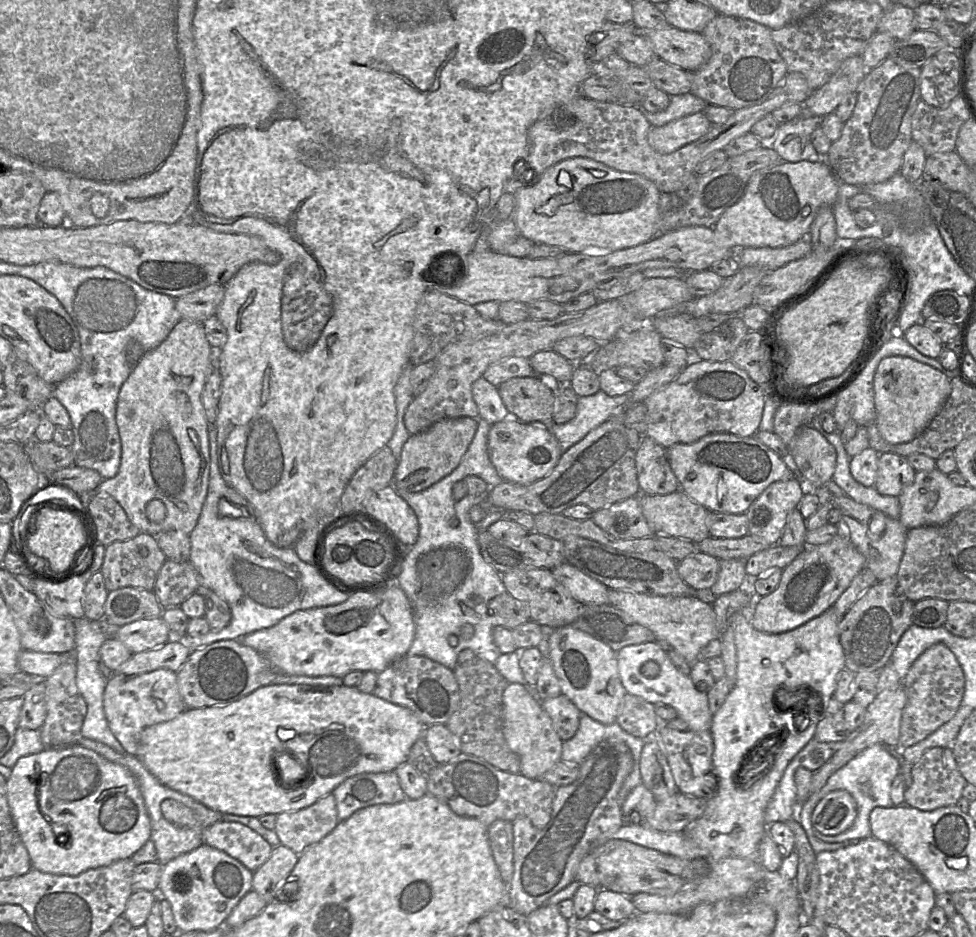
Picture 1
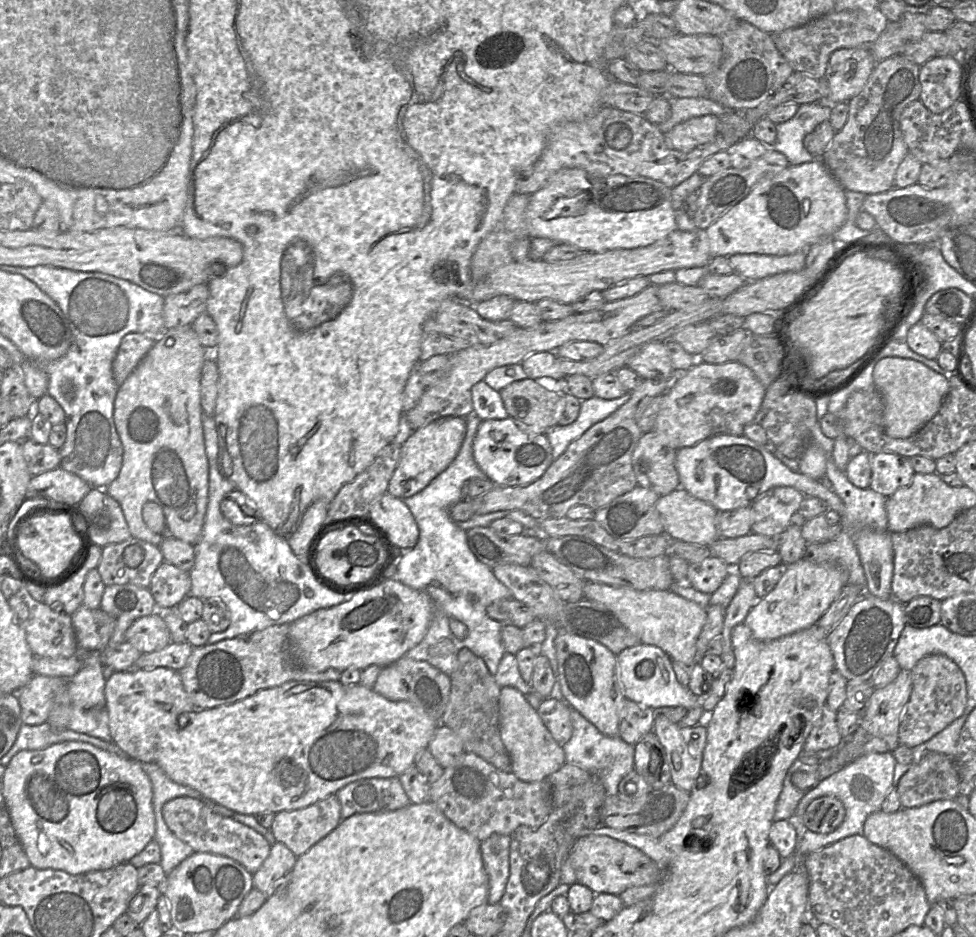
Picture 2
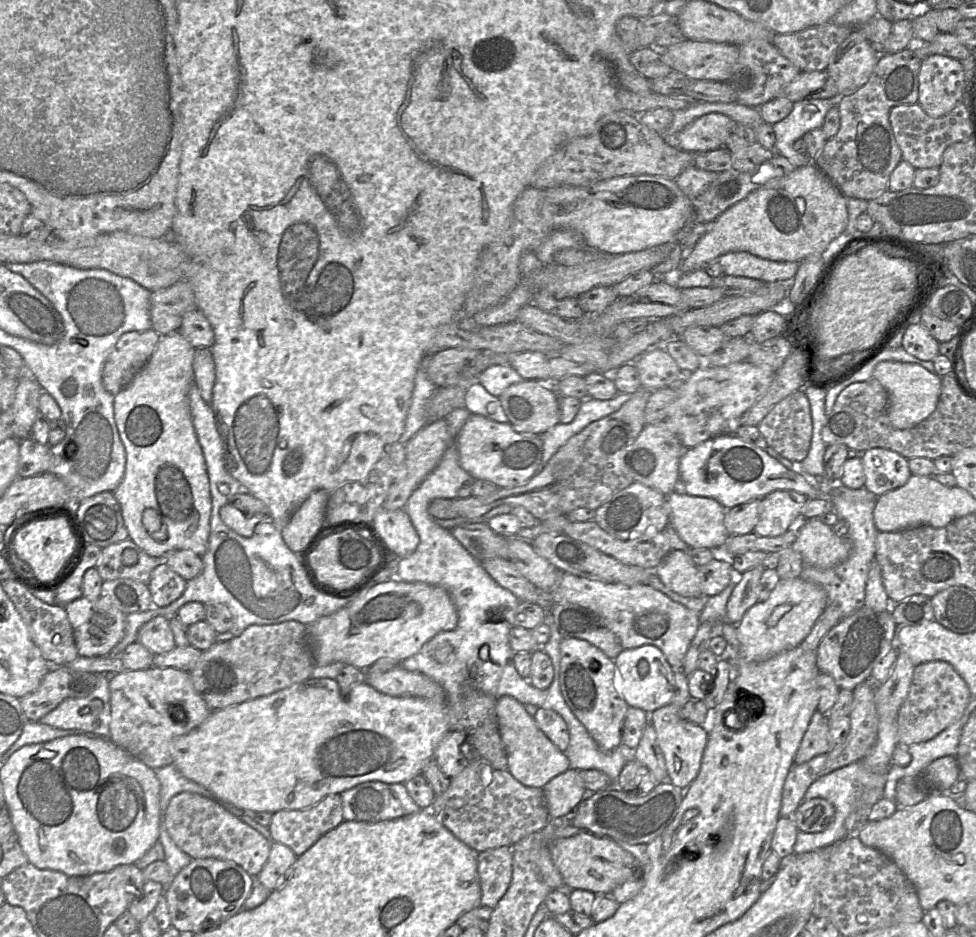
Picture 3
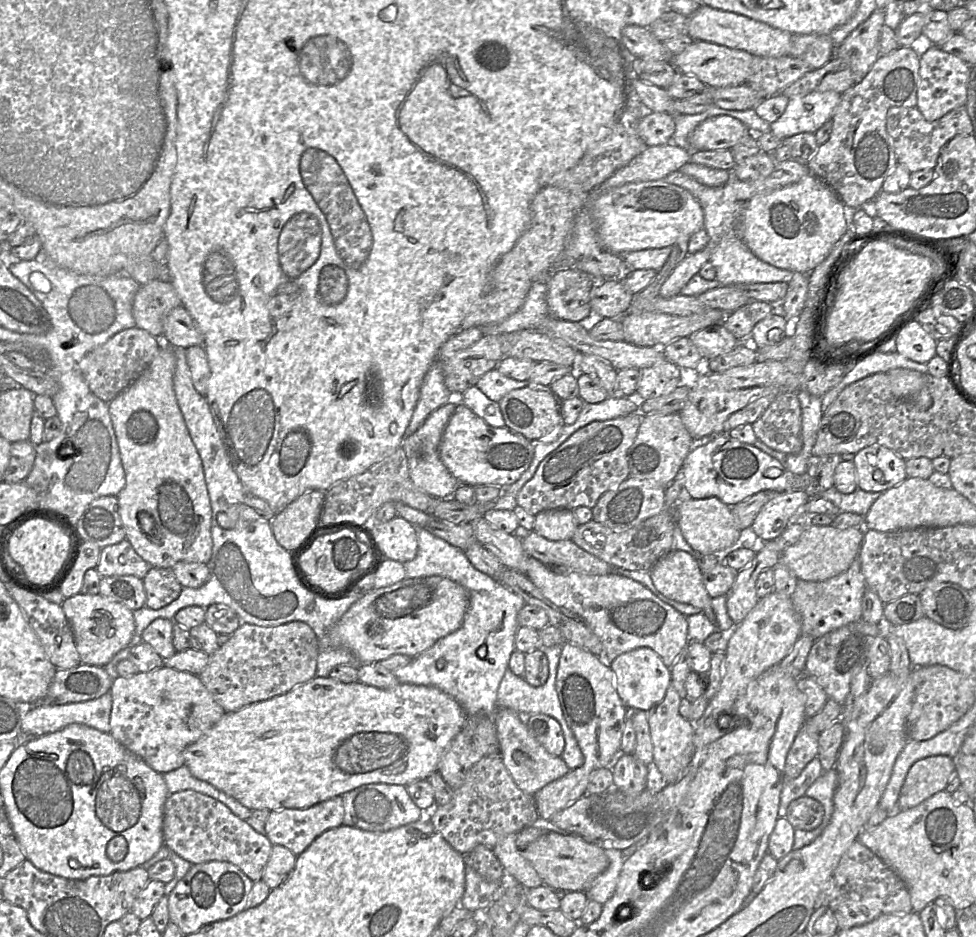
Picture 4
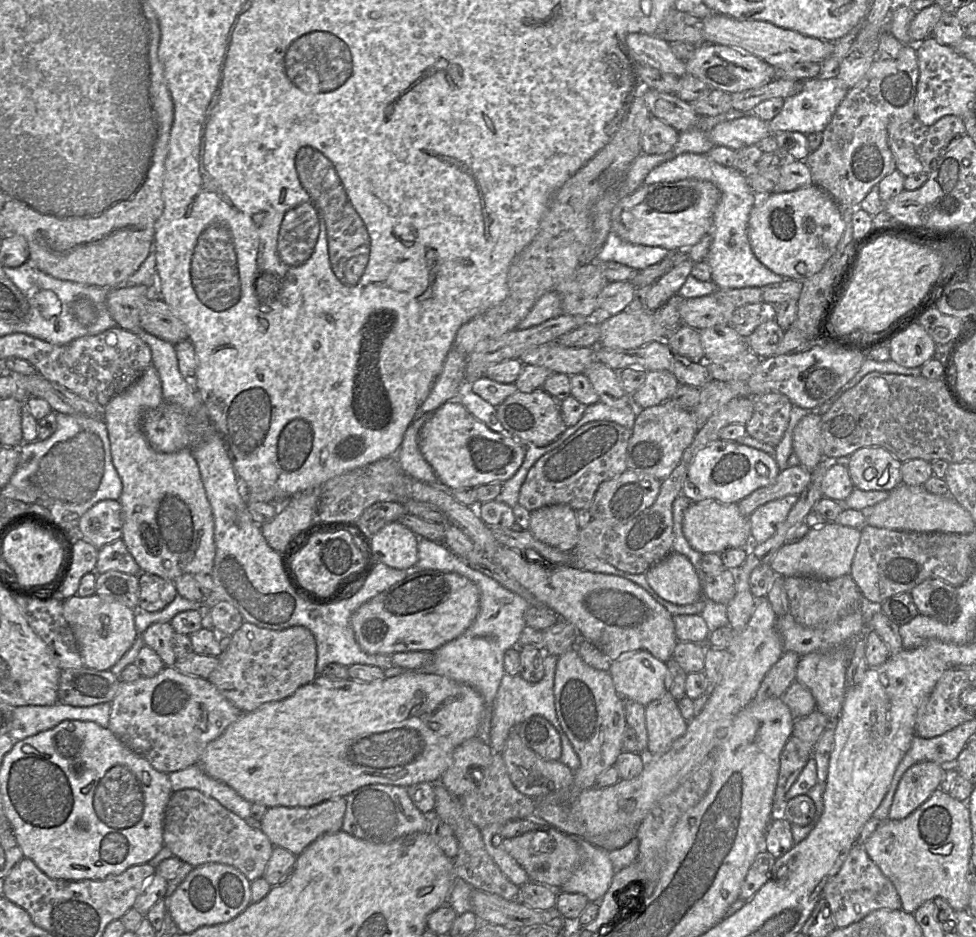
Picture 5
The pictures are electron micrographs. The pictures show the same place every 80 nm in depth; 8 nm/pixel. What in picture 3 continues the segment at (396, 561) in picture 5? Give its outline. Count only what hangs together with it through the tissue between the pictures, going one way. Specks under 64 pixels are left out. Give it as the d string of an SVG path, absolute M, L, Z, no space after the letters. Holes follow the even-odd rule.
M381 508L372 523L397 558L412 554L418 547L419 536L404 508L395 511Z

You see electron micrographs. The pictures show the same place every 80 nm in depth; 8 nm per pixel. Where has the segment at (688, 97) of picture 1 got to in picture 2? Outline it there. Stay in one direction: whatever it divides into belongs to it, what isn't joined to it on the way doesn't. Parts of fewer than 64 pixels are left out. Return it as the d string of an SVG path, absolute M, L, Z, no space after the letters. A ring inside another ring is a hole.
M670 97L670 106L672 111L670 118L665 122L656 125L662 134L667 133L677 124L693 117L703 115L715 115L719 117L730 111L735 111L728 109L707 97Z

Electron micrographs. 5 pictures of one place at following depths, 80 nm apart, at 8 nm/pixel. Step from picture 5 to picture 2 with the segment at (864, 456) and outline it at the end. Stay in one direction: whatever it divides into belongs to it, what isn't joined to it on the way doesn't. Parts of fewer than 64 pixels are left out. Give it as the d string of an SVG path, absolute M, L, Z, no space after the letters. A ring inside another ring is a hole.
M881 452L870 455L871 481L869 488L875 492L889 497L899 488L907 486L915 472L910 464L909 458L891 452Z

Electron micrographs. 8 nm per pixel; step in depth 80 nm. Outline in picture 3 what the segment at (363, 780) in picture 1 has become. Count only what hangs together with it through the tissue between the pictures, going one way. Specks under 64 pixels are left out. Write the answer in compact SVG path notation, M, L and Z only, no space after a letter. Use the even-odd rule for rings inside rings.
M381 781L363 782L340 794L344 821L376 823L414 814L420 807L409 795L404 783L388 784Z

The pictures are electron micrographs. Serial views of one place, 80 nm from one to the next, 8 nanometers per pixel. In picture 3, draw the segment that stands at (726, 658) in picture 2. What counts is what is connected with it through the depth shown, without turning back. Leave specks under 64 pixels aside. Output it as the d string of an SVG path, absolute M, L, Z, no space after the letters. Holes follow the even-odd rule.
M758 565L734 579L735 587L726 605L726 618L730 624L738 624L745 612L757 603L760 577L768 565Z

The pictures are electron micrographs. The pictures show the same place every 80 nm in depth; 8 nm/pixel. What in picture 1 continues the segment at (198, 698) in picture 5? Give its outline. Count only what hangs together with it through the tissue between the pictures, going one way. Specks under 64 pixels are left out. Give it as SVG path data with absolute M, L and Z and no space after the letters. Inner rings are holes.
M165 668L136 676L113 673L104 690L103 708L110 730L125 752L133 756L145 728L170 721L187 709L178 690L177 672Z

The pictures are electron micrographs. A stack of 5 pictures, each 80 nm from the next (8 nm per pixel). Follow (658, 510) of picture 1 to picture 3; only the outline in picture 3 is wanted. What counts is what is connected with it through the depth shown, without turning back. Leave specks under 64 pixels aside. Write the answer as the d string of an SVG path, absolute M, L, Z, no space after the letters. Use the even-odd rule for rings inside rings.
M675 490L667 495L667 507L670 526L691 548L719 551L730 537L724 525L726 509L713 498L691 496L683 490Z

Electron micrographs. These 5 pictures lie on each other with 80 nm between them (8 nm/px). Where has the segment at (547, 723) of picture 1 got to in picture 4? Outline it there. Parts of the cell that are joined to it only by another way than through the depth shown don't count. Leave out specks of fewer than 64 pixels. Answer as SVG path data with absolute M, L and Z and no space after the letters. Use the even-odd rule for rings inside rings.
M510 708L497 709L494 721L499 741L500 756L519 789L534 795L548 783L566 775L570 769L561 756L554 756L529 733L526 723Z

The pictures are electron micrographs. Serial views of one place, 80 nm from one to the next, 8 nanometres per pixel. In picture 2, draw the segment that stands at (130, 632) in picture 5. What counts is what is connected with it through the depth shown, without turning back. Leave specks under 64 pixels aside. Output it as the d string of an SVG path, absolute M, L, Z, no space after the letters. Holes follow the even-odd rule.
M84 605L71 615L71 620L76 634L77 649L82 651L104 650L117 622L117 618L101 608L89 609Z

